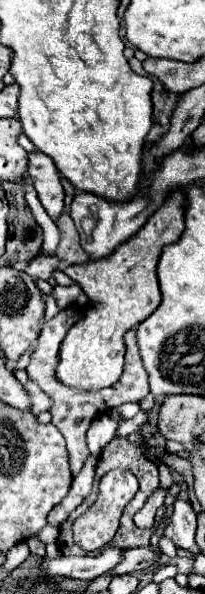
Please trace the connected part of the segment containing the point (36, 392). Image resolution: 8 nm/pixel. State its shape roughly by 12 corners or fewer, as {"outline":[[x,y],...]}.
{"outline":[[37,384],[24,386],[31,398],[29,412],[38,416],[51,407],[52,401]]}

